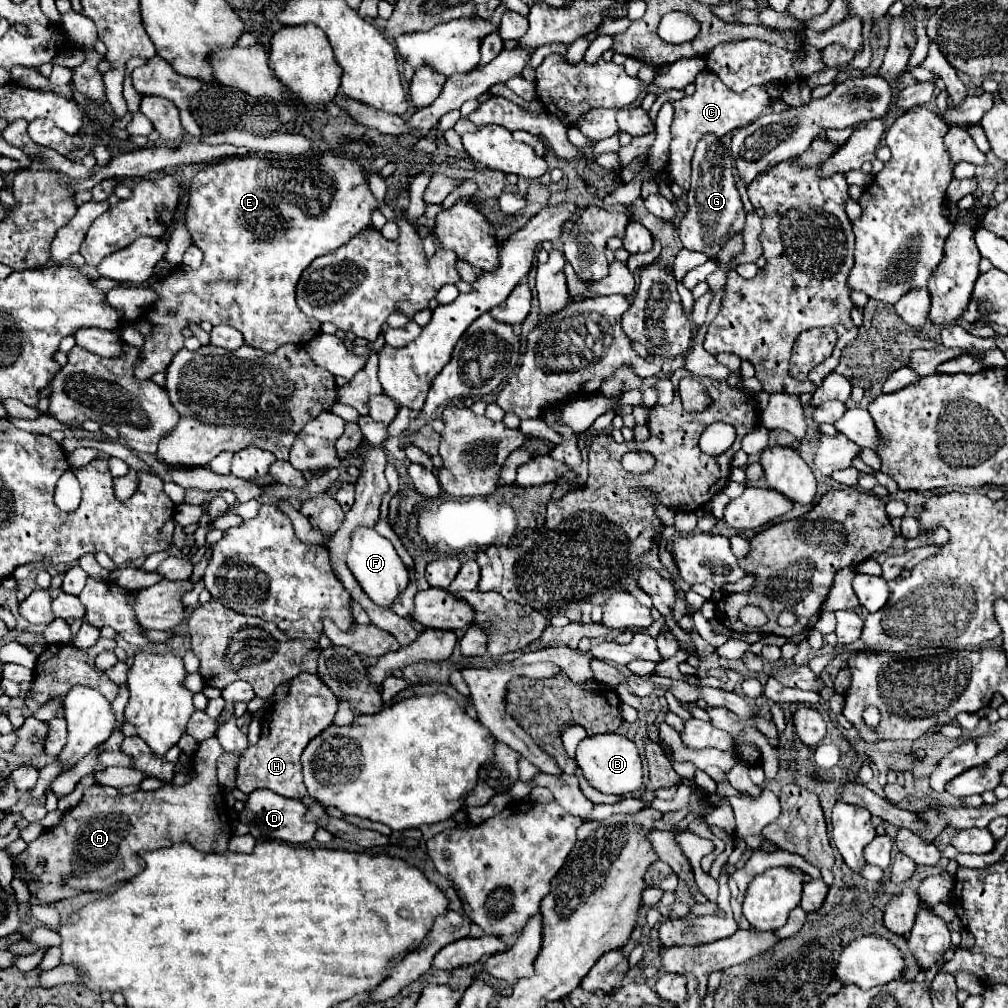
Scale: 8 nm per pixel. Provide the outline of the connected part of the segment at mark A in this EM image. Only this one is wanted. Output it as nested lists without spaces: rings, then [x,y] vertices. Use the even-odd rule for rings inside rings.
[[[216,737],[202,741],[194,753],[198,777],[184,787],[164,785],[156,791],[138,791],[128,797],[110,797],[98,785],[88,787],[80,803],[66,811],[56,827],[44,831],[20,855],[12,857],[16,877],[26,881],[40,905],[50,905],[84,891],[106,891],[110,885],[136,877],[144,871],[140,855],[144,851],[188,841],[198,851],[224,853],[230,831],[224,831],[227,807],[216,779],[216,761],[222,753],[224,749]],[[20,865],[24,865],[26,873],[18,871]]]

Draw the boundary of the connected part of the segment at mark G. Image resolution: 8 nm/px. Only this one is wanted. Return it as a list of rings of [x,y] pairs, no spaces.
[[[708,135],[696,145],[692,159],[692,185],[688,189],[686,203],[688,211],[678,227],[684,249],[700,251],[710,259],[716,259],[718,249],[722,249],[722,241],[730,237],[730,233],[740,233],[744,229],[746,215],[734,183],[734,161],[716,135]]]

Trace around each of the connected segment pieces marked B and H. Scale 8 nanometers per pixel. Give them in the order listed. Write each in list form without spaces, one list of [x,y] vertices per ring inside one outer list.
[[[608,733],[608,735],[592,735],[580,741],[576,749],[576,763],[582,769],[582,775],[586,781],[598,789],[600,793],[608,795],[626,795],[632,791],[642,789],[642,761],[636,745],[618,735],[618,733]]]
[[[300,673],[292,679],[290,693],[268,707],[266,715],[262,717],[262,735],[260,741],[246,749],[240,755],[238,763],[238,777],[236,787],[242,793],[252,793],[254,789],[272,789],[274,793],[290,799],[300,799],[306,795],[306,787],[302,781],[302,767],[300,767],[300,753],[304,751],[306,743],[324,731],[334,721],[338,701],[334,693],[316,675]]]

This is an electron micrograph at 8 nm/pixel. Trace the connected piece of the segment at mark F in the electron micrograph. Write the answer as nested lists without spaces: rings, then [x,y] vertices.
[[[360,527],[352,535],[352,545],[346,555],[346,563],[348,563],[350,571],[354,573],[354,577],[358,579],[364,593],[380,607],[390,609],[394,605],[394,601],[398,599],[398,595],[410,585],[410,573],[404,567],[404,563],[400,561],[394,545],[386,537],[378,535],[374,529]]]

